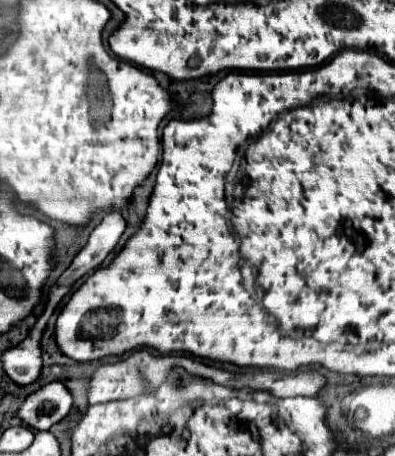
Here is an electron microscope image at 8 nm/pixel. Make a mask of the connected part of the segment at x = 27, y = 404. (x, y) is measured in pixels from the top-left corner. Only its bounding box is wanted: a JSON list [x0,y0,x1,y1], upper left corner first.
[19,382,73,430]

